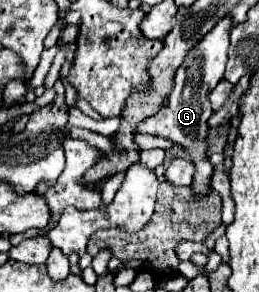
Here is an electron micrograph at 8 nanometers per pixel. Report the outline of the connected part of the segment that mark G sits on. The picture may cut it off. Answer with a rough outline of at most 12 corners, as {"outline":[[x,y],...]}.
{"outline":[[231,20],[185,58],[169,104],[137,128],[179,144],[191,190],[211,192],[209,92],[223,80]]}

